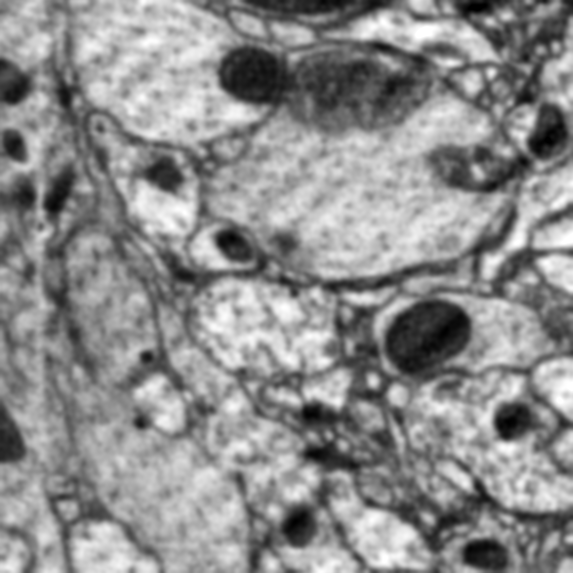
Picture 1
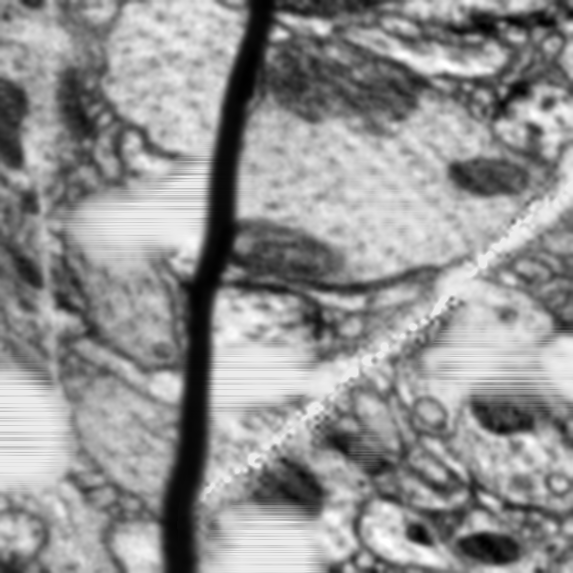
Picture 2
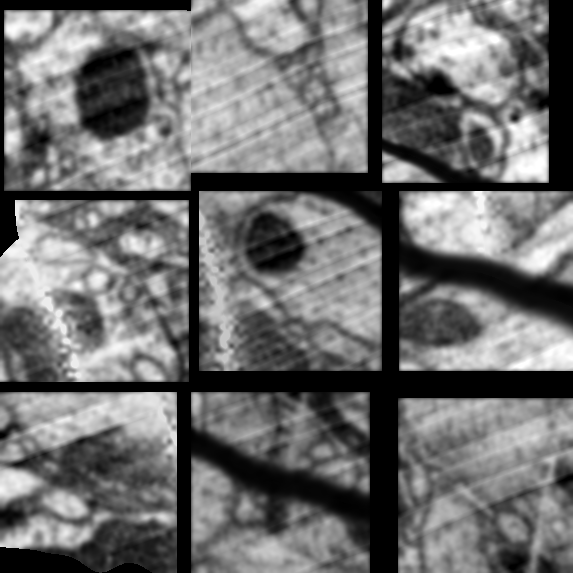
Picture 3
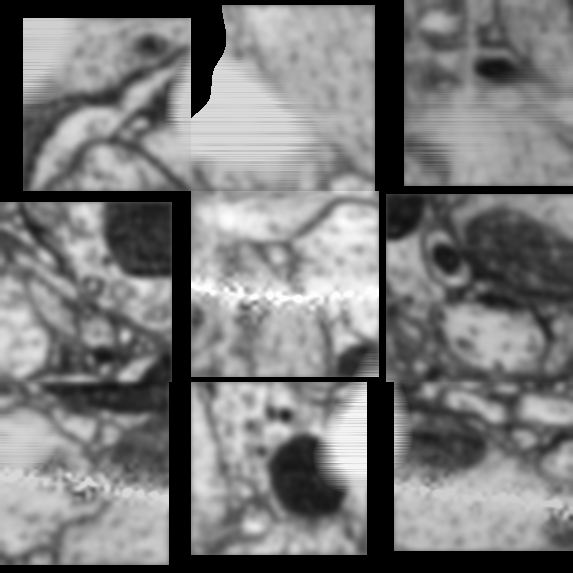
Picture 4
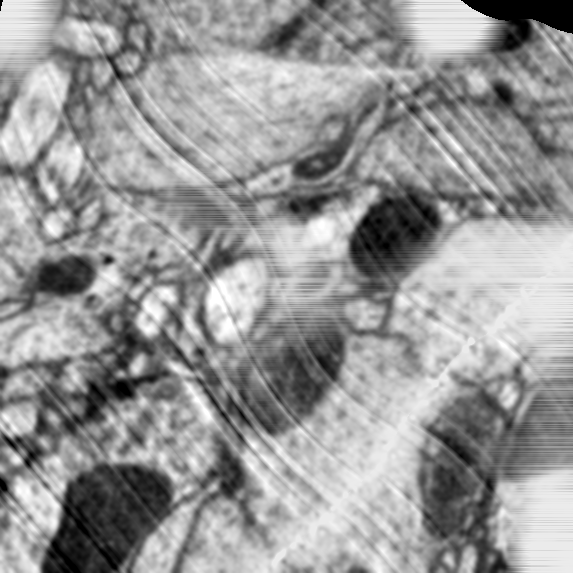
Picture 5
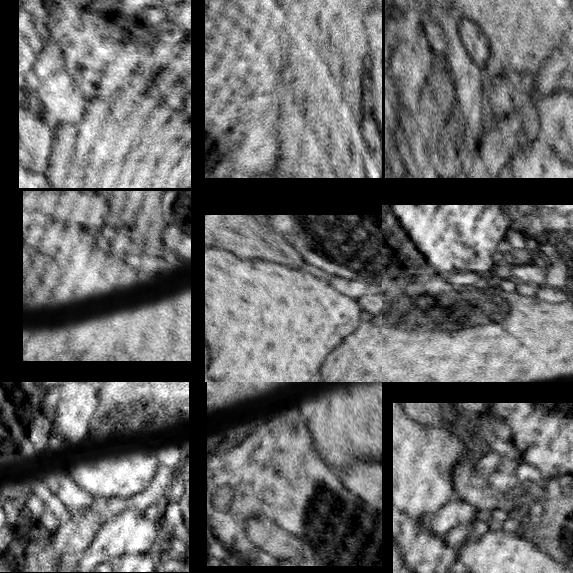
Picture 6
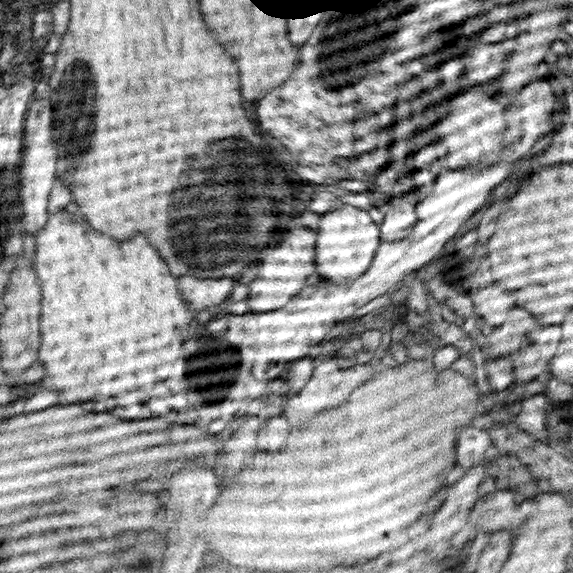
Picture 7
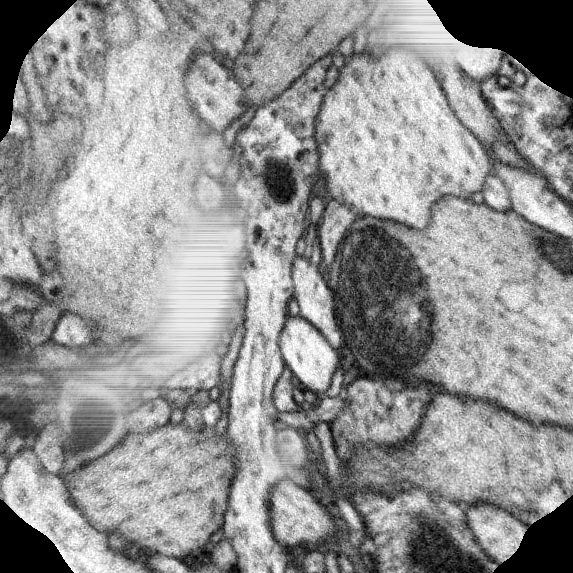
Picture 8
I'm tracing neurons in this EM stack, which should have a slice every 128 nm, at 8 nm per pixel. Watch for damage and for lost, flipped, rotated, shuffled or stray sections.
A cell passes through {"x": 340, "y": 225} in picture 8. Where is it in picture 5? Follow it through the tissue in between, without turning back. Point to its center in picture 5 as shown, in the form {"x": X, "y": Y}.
{"x": 364, "y": 317}

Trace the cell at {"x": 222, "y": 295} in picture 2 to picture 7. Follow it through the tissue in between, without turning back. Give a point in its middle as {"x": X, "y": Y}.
{"x": 350, "y": 241}

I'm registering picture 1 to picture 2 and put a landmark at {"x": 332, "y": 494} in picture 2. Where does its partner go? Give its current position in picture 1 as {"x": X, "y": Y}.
{"x": 338, "y": 510}

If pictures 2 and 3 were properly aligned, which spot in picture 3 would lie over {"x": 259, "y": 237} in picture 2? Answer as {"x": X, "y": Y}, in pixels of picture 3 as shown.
{"x": 425, "y": 142}

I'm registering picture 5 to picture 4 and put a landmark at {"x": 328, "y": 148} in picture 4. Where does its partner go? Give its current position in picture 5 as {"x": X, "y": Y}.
{"x": 108, "y": 68}

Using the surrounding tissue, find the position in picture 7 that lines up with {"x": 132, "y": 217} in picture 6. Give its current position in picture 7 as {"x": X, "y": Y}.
{"x": 209, "y": 458}

